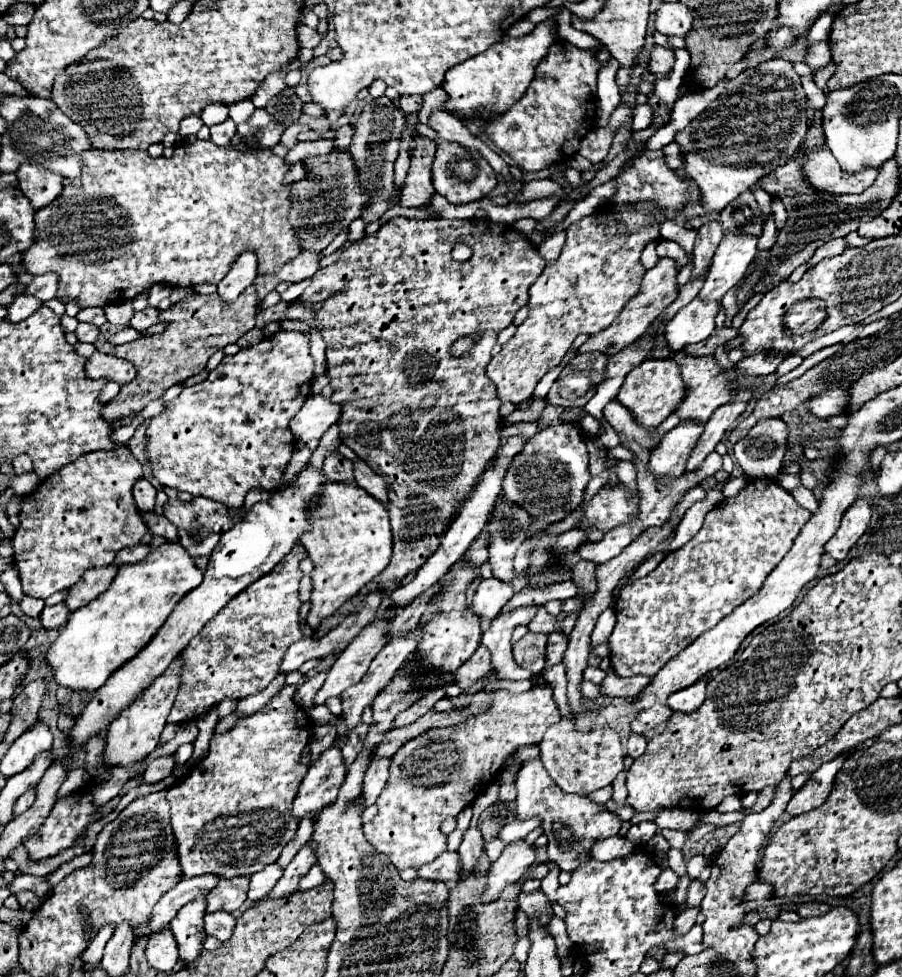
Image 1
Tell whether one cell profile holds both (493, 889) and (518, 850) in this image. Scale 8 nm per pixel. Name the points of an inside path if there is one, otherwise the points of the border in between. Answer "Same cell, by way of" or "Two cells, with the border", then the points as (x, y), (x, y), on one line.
Same cell, by way of (507, 870)

